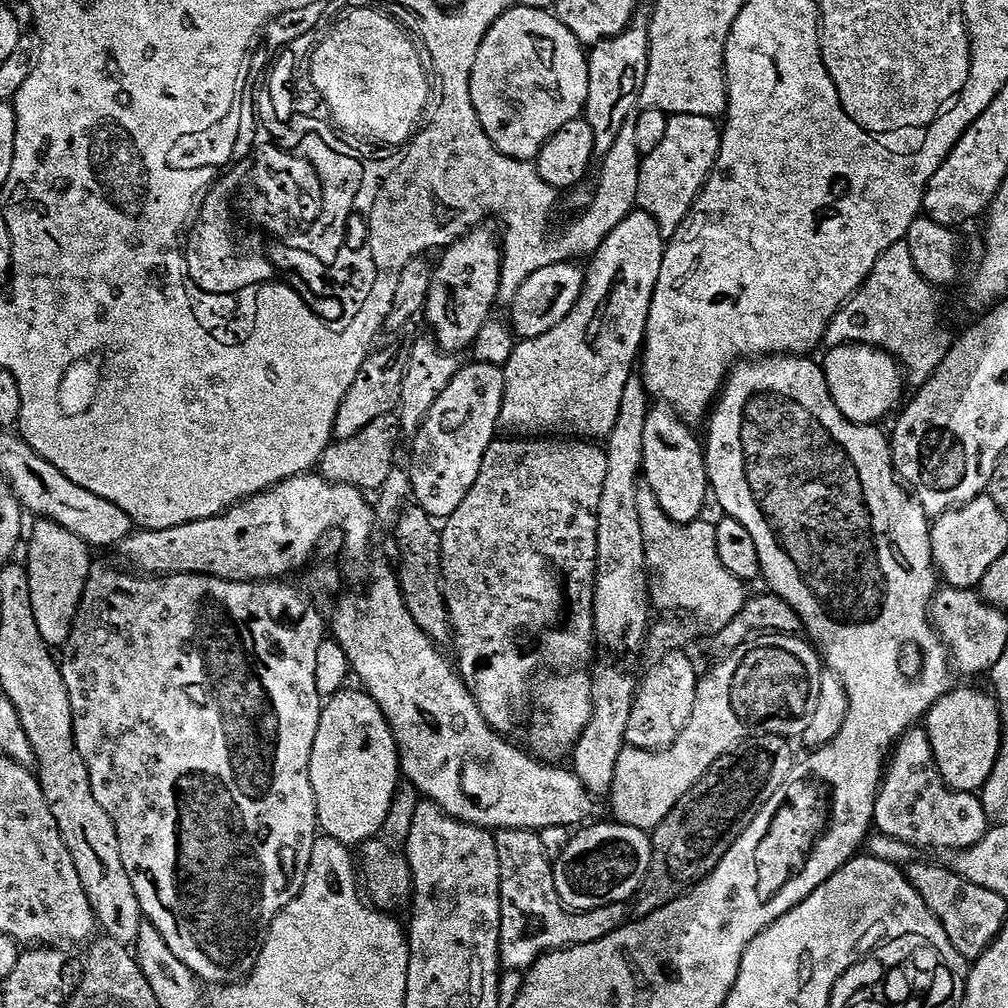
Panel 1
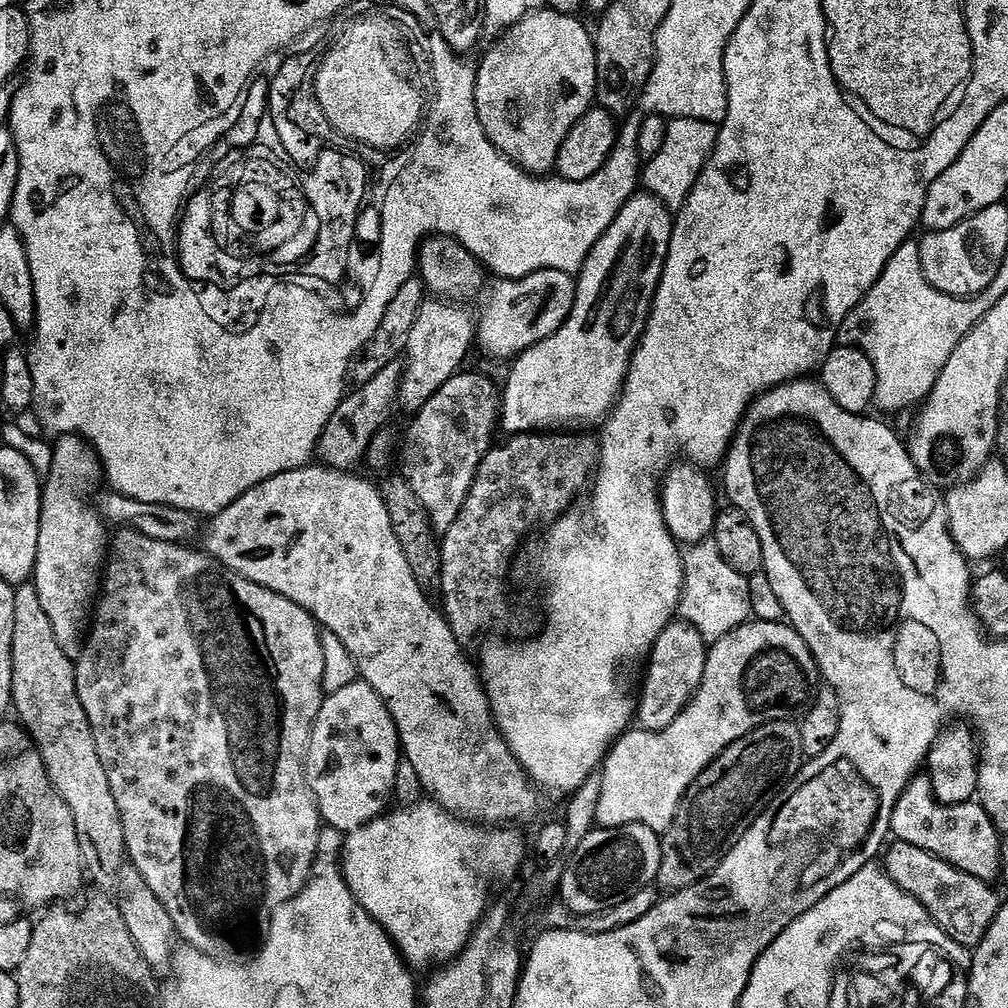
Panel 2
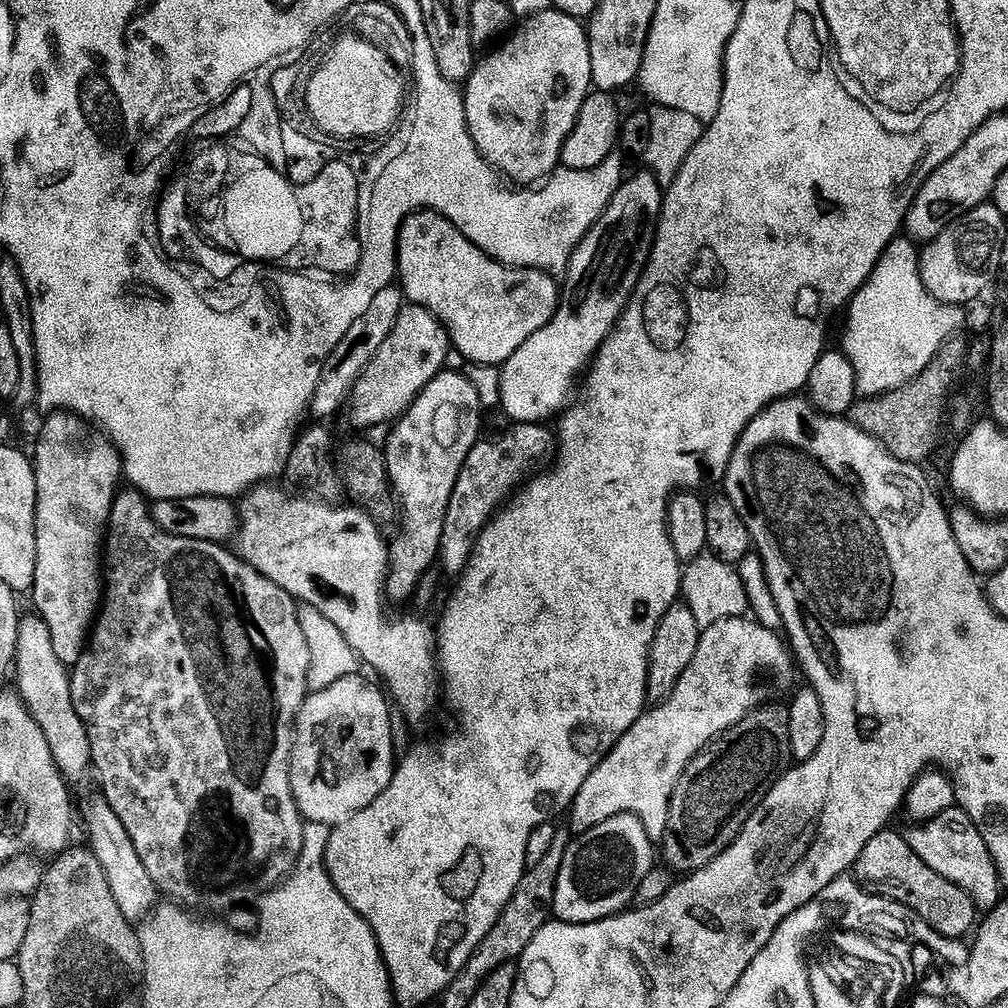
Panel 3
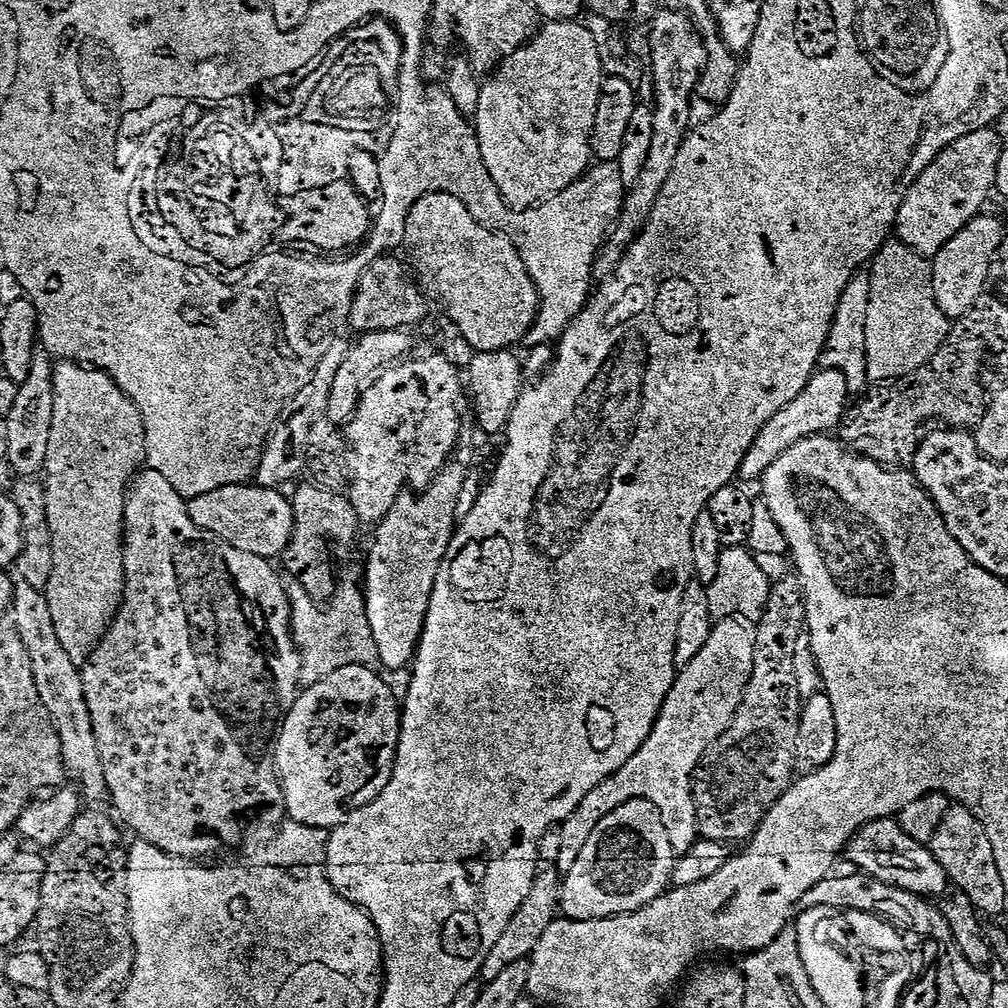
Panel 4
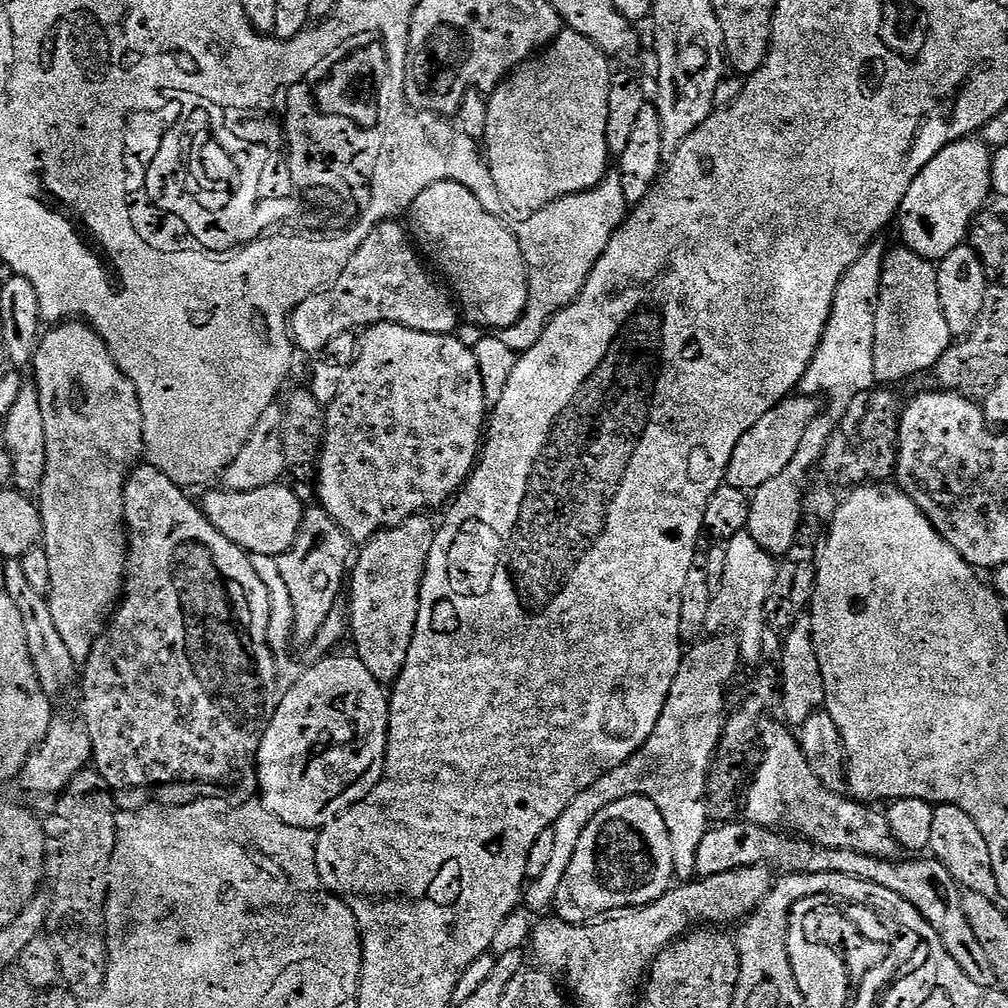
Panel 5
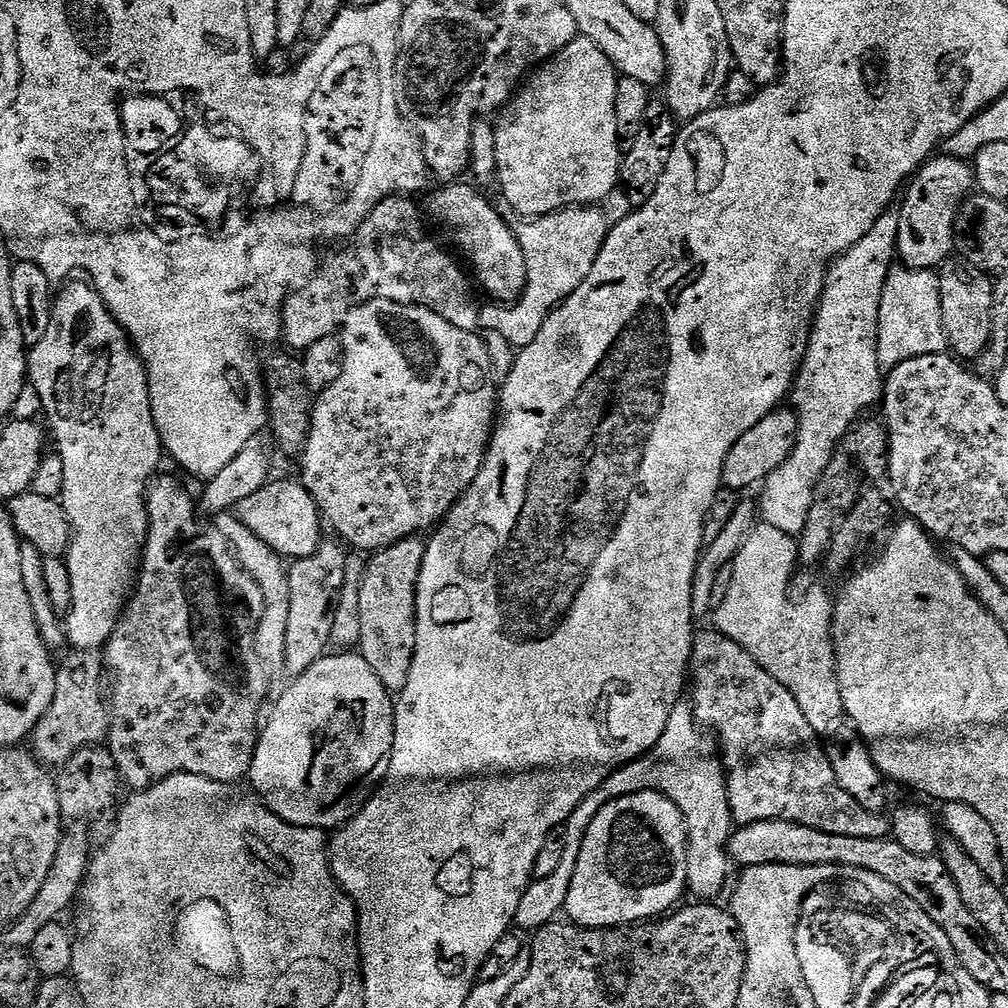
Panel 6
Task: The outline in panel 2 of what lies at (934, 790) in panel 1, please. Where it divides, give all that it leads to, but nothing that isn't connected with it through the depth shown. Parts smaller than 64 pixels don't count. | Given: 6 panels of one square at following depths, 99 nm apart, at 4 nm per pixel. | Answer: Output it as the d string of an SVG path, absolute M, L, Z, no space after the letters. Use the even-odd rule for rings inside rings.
M923 783L909 784L908 789L898 798L892 814L891 835L896 836L895 839L899 843L918 846L918 850L926 850L974 878L989 882L995 881L995 876L1000 872L1000 840L1002 840L1002 836L996 831L996 823L990 819L987 810L978 802L942 804L936 799L931 783Z

